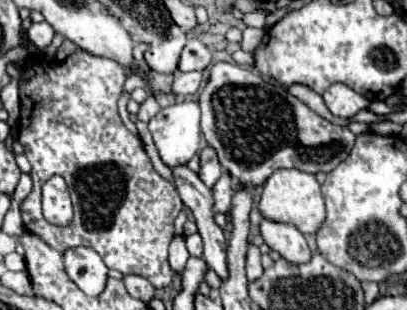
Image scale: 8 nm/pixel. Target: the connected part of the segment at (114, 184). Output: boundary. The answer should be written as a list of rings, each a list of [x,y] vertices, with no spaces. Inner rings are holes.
[[[81,49],[69,55],[69,59],[63,63],[33,59],[29,69],[23,71],[23,81],[19,81],[19,143],[25,147],[25,155],[31,163],[31,177],[35,187],[21,203],[21,219],[29,233],[41,237],[59,253],[81,245],[91,247],[101,255],[109,269],[121,271],[123,275],[141,275],[157,289],[163,289],[171,285],[175,275],[167,261],[167,249],[175,235],[173,219],[181,211],[183,203],[173,183],[155,171],[149,155],[143,149],[143,141],[139,141],[139,135],[133,135],[123,125],[117,111],[123,83],[125,73],[119,63],[105,57],[95,57]],[[53,175],[65,177],[71,191],[75,217],[67,227],[49,225],[41,213],[41,185]]]

